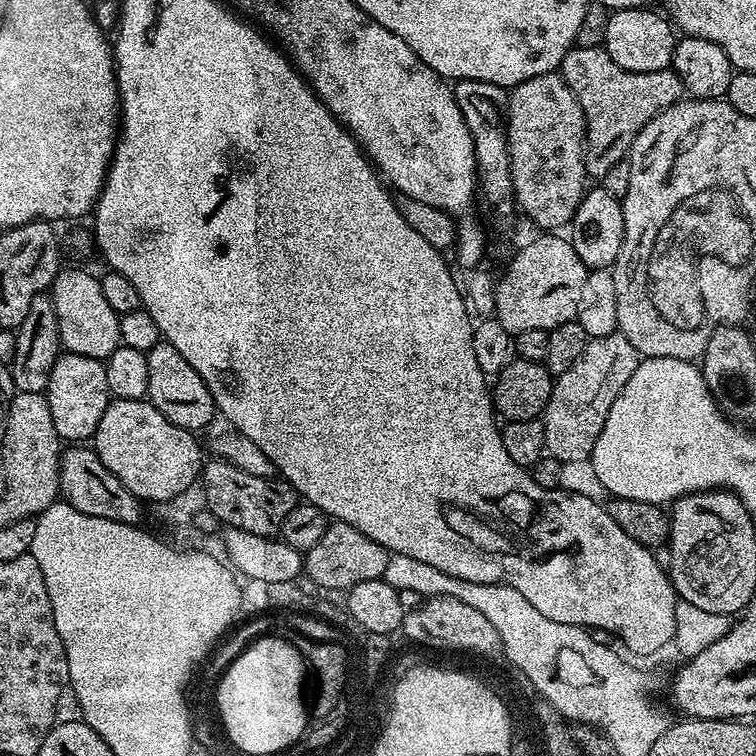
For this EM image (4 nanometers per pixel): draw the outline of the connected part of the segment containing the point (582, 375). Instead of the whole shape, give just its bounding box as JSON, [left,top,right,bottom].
[542,334,641,464]

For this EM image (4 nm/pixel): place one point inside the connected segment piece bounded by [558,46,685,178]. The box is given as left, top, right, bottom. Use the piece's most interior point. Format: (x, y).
(616, 102)

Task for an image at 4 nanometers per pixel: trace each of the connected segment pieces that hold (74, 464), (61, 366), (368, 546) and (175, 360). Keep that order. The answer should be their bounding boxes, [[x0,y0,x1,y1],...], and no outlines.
[[60,446,142,524],[46,351,110,441],[303,520,389,590],[147,342,217,433]]

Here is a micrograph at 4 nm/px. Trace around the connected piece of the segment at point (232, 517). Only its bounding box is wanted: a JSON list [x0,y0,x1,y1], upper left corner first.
[202,458,298,537]

